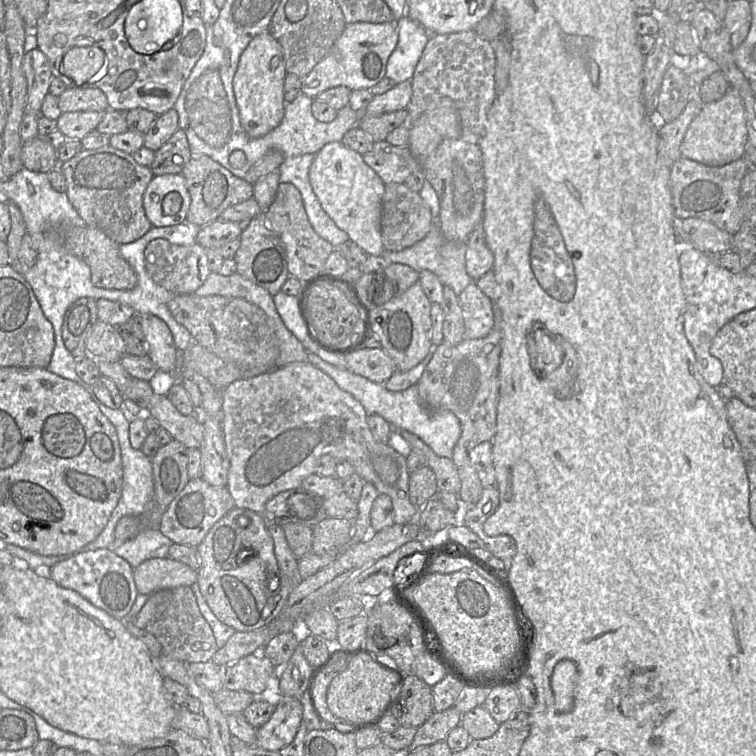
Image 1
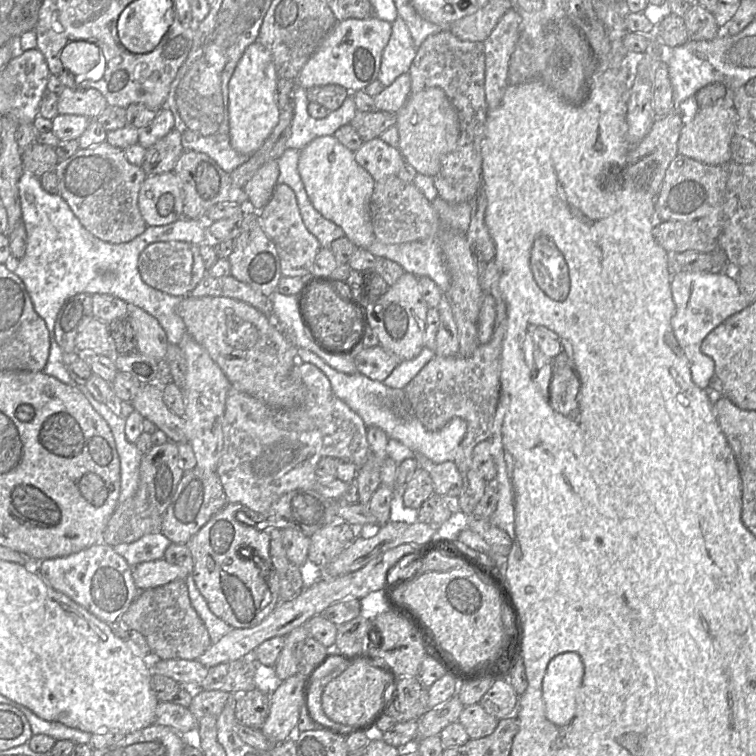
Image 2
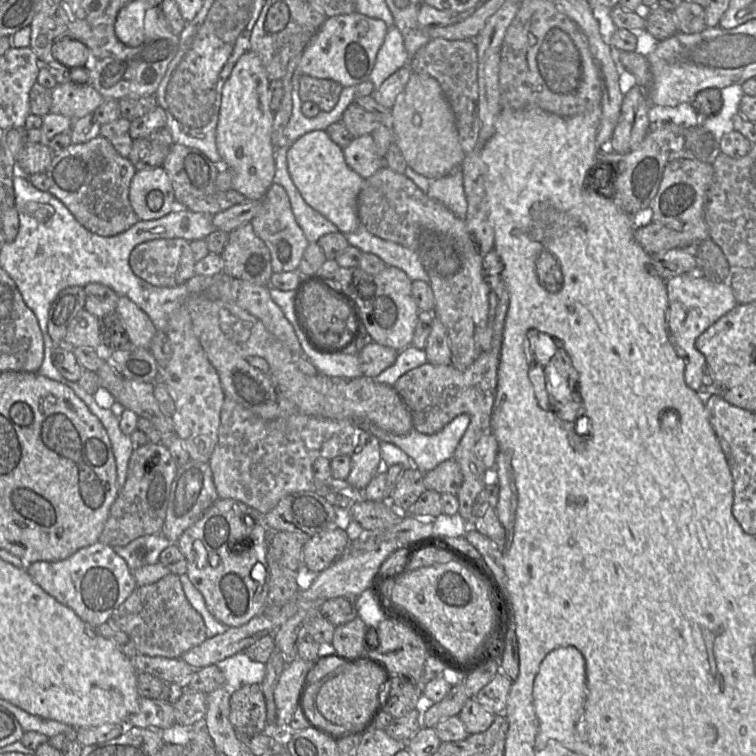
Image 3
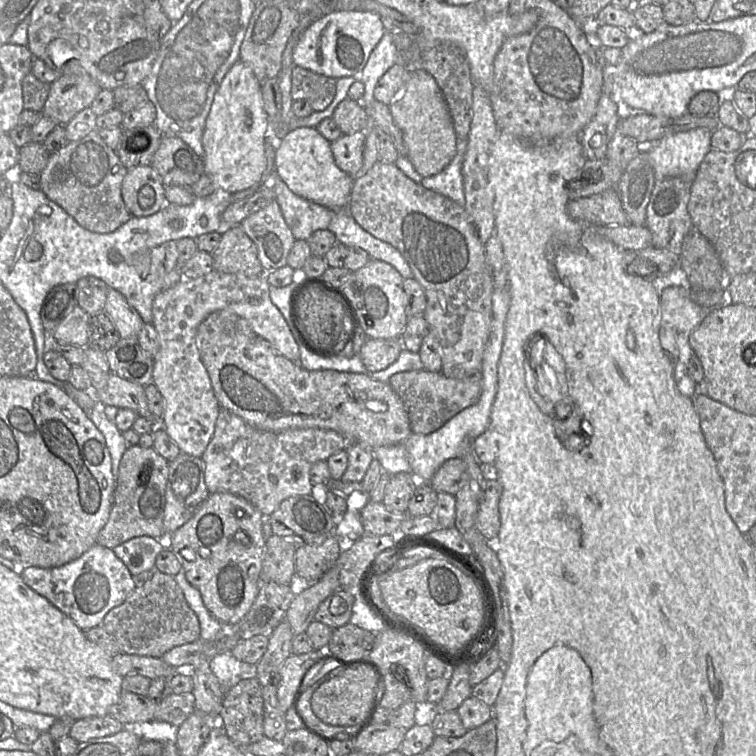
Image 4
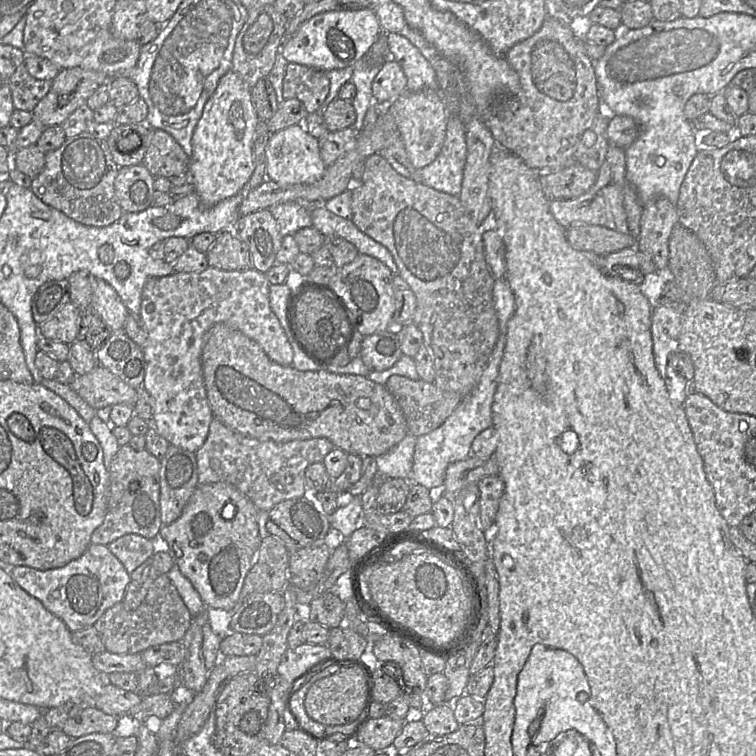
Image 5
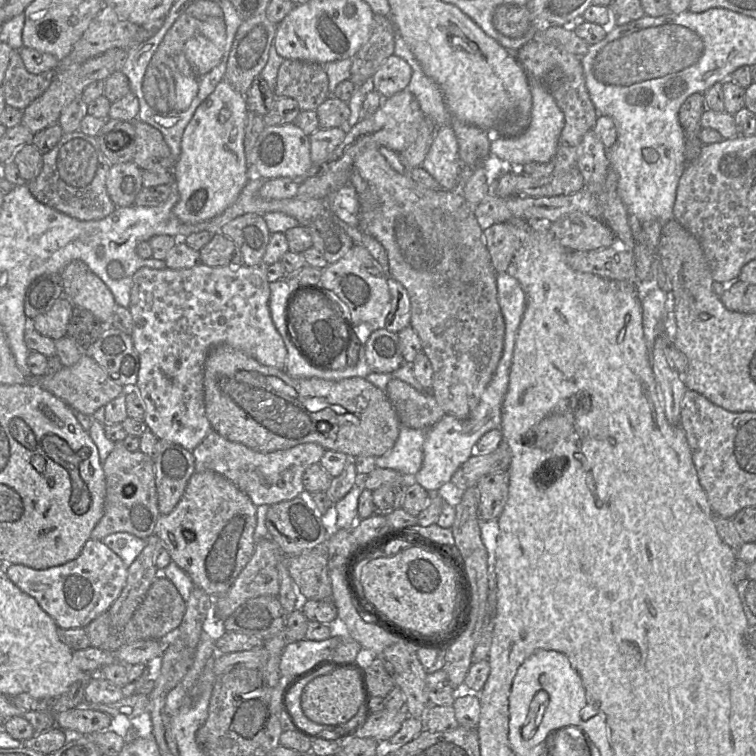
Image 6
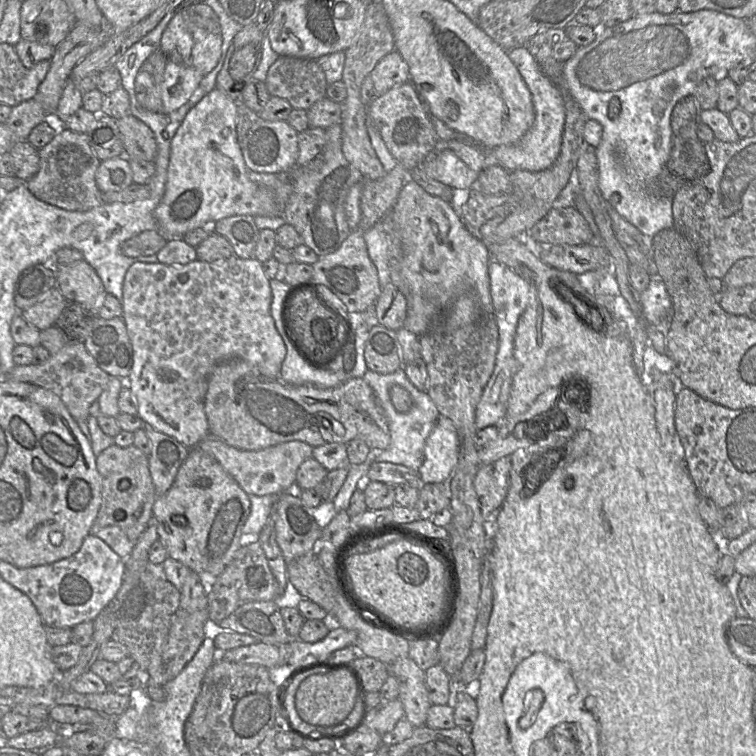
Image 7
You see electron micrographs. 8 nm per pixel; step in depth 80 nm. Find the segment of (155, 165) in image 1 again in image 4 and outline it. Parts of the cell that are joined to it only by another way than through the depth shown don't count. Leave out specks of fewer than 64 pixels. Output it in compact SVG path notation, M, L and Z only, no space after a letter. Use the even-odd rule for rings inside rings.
M154 125L122 129L121 138L114 149L127 168L149 166L160 146L163 134Z

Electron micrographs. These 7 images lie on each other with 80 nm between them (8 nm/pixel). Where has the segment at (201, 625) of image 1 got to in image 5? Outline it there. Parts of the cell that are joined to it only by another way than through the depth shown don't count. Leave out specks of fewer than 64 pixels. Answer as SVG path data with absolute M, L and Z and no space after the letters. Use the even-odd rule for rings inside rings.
M159 574L137 608L128 610L121 601L107 609L93 626L106 651L134 654L156 645L181 641L190 627L192 617L176 586L166 574Z

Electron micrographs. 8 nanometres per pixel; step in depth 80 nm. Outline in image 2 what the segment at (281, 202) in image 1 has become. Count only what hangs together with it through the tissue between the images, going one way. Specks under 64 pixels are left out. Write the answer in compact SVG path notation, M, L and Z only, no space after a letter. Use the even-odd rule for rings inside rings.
M277 184L272 197L265 207L259 210L258 216L264 233L273 242L278 253L282 276L303 278L311 273L315 257L321 249L321 245L317 238L305 227L294 191L286 184Z

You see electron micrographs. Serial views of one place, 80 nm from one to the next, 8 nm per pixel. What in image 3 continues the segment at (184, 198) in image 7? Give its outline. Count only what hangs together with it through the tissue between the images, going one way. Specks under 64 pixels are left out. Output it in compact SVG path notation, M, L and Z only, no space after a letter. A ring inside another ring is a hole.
M248 50L236 62L221 92L216 145L225 165L232 170L232 189L250 200L262 201L275 175L271 141L274 113L270 109L269 78L259 56Z

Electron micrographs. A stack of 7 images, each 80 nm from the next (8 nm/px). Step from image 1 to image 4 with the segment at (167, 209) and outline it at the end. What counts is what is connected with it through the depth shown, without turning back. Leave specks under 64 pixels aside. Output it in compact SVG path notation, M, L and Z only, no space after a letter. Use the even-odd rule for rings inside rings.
M150 165L129 168L122 181L121 193L127 210L136 217L155 214L170 204L162 177Z

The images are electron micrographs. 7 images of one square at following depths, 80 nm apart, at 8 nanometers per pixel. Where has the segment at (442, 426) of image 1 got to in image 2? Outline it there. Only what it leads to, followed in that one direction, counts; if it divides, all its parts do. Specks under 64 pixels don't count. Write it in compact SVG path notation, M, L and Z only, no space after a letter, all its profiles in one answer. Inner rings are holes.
M424 347L415 358L400 361L392 373L383 382L379 382L358 372L355 374L339 372L313 352L303 348L297 349L298 362L310 363L321 370L330 381L334 394L356 412L367 427L375 426L385 431L389 438L386 447L387 455L398 464L408 458L415 457L414 453L423 454L434 463L454 461L457 448L466 434L467 422L462 418L454 417L442 429L430 431L423 426L415 415L400 417L391 407L391 404L396 401L407 402L403 388L434 356L434 350Z

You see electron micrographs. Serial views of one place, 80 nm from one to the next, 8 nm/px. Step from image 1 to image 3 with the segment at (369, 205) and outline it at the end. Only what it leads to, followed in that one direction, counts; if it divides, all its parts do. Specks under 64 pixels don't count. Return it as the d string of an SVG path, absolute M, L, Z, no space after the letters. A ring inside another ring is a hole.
M313 130L299 137L288 148L287 163L294 185L310 207L332 222L343 234L354 232L361 226L357 198L364 179L346 164L343 149L330 139L325 130Z

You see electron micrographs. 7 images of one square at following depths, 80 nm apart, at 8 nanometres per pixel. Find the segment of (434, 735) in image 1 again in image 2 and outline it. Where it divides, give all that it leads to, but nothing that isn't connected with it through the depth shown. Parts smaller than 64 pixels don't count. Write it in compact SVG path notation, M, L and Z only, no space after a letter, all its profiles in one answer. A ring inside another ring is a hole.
M456 694L443 704L429 708L418 719L417 740L439 735L447 725L458 721L463 708Z

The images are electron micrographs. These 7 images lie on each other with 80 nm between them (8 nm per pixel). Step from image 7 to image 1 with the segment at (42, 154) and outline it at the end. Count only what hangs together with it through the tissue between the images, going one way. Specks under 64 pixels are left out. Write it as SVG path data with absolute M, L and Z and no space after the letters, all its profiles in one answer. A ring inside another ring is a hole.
M109 145L81 150L73 158L61 162L55 170L64 176L68 199L86 225L103 231L119 245L132 243L151 229L143 195L154 174L149 167L138 164L131 154Z

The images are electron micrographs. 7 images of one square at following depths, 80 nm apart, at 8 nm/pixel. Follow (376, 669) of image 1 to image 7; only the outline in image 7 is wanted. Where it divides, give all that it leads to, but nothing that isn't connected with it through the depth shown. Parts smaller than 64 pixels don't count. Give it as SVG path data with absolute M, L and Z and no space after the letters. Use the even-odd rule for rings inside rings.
M346 670L324 671L307 677L295 694L295 708L299 717L315 726L333 726L350 714L355 704L355 682Z

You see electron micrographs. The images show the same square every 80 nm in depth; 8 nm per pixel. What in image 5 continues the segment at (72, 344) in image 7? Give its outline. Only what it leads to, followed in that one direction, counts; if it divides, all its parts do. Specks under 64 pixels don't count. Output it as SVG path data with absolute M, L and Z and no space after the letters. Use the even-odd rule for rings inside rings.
M101 365L89 373L75 375L68 385L94 409L121 403L134 405L137 399L136 388Z

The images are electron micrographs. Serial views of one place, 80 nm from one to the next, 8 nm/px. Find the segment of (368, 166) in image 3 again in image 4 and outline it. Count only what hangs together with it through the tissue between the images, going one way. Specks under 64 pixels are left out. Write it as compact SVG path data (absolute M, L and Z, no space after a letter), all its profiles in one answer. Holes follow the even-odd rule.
M358 131L354 134L343 134L338 139L330 142L330 148L335 164L354 179L363 164L363 148L366 133Z

